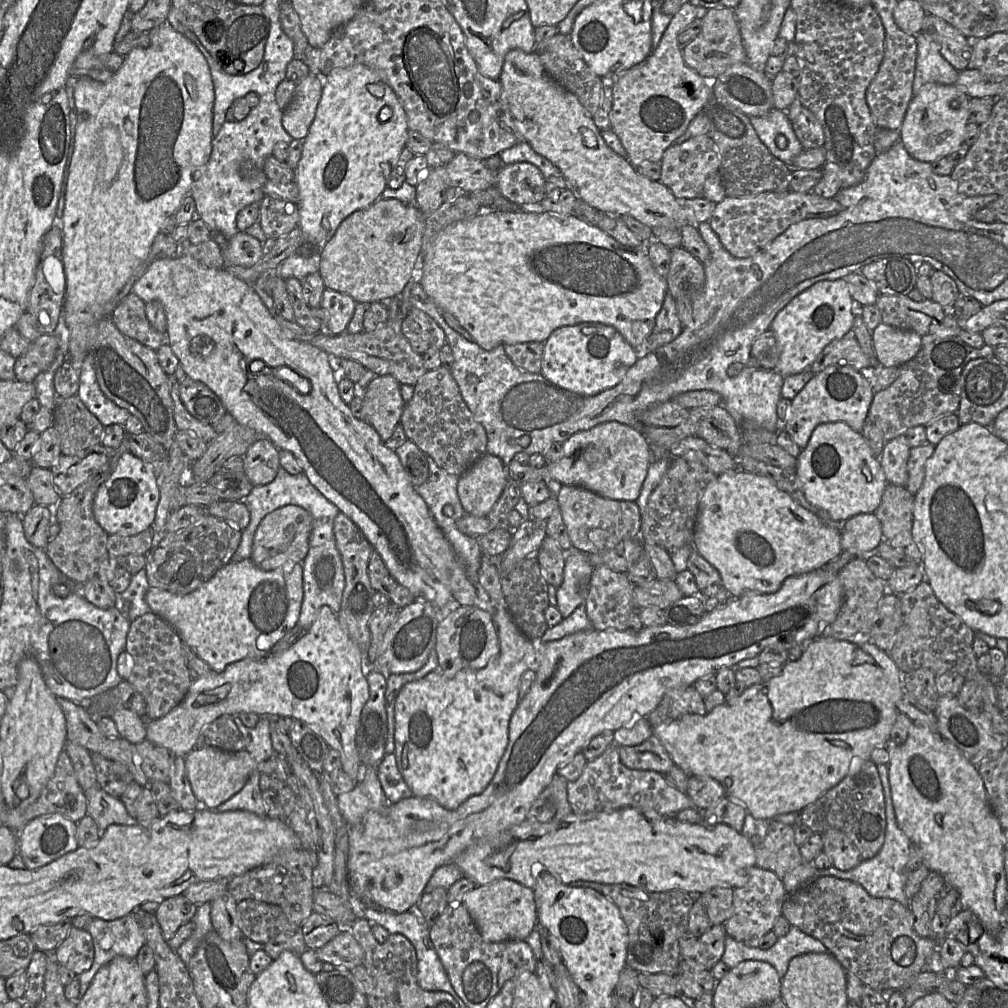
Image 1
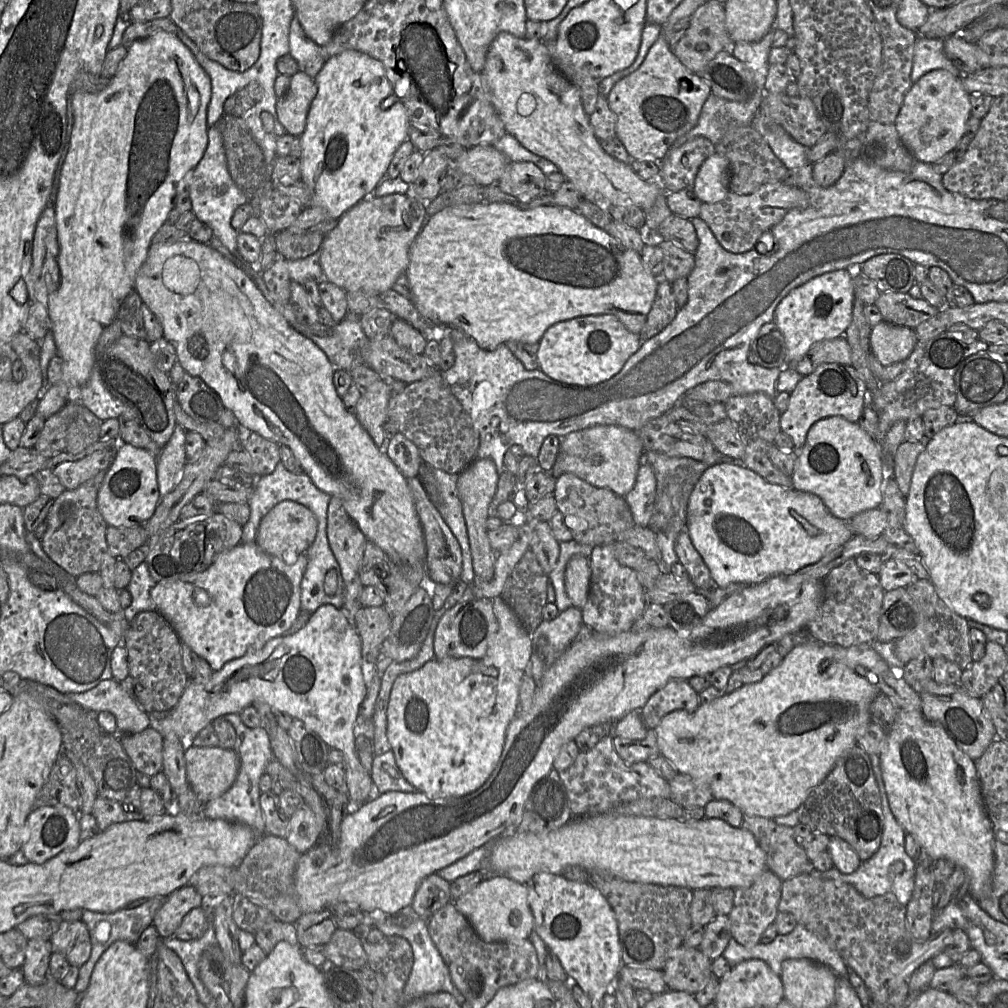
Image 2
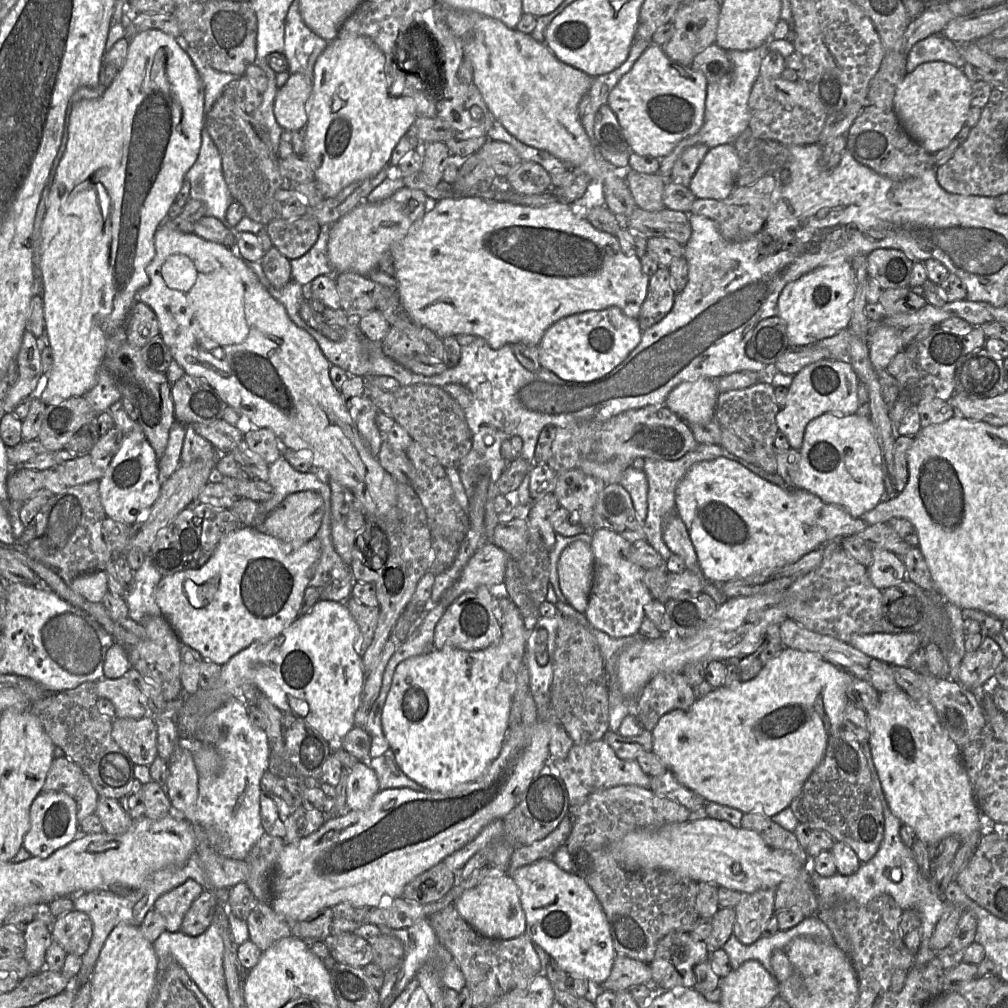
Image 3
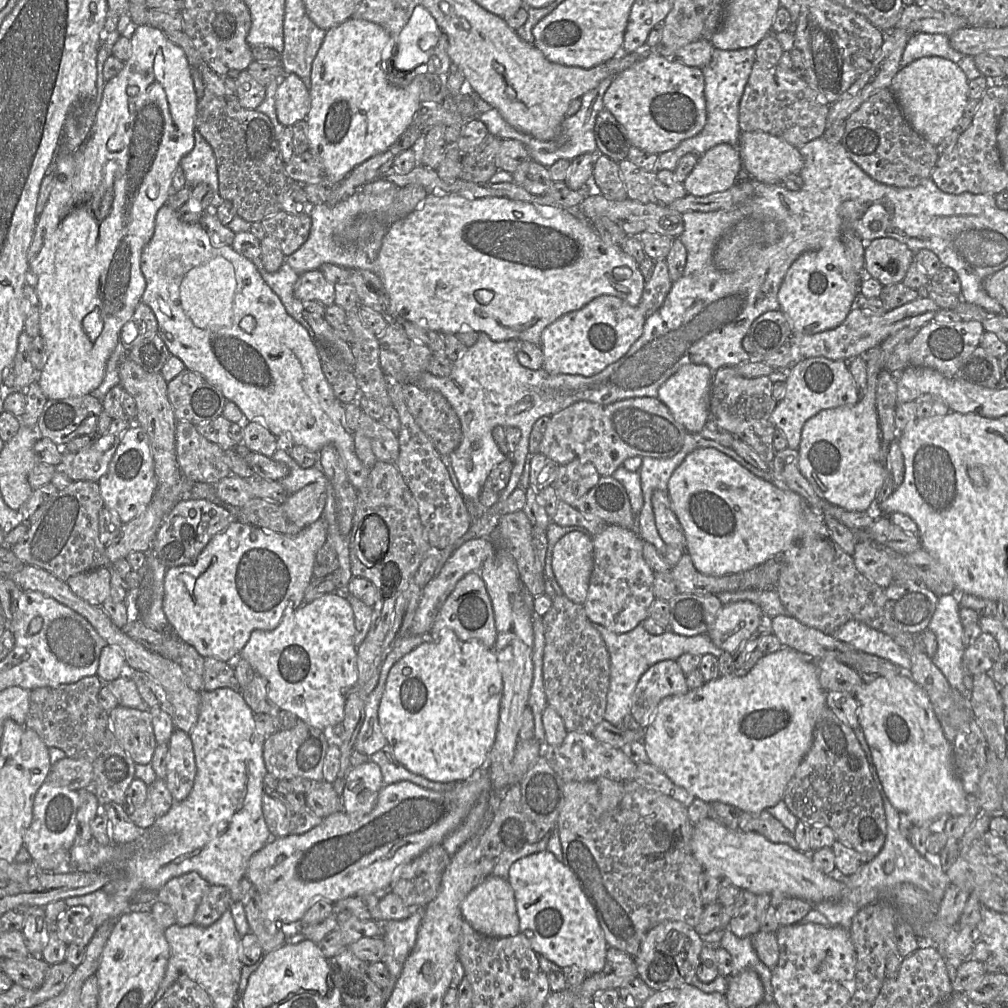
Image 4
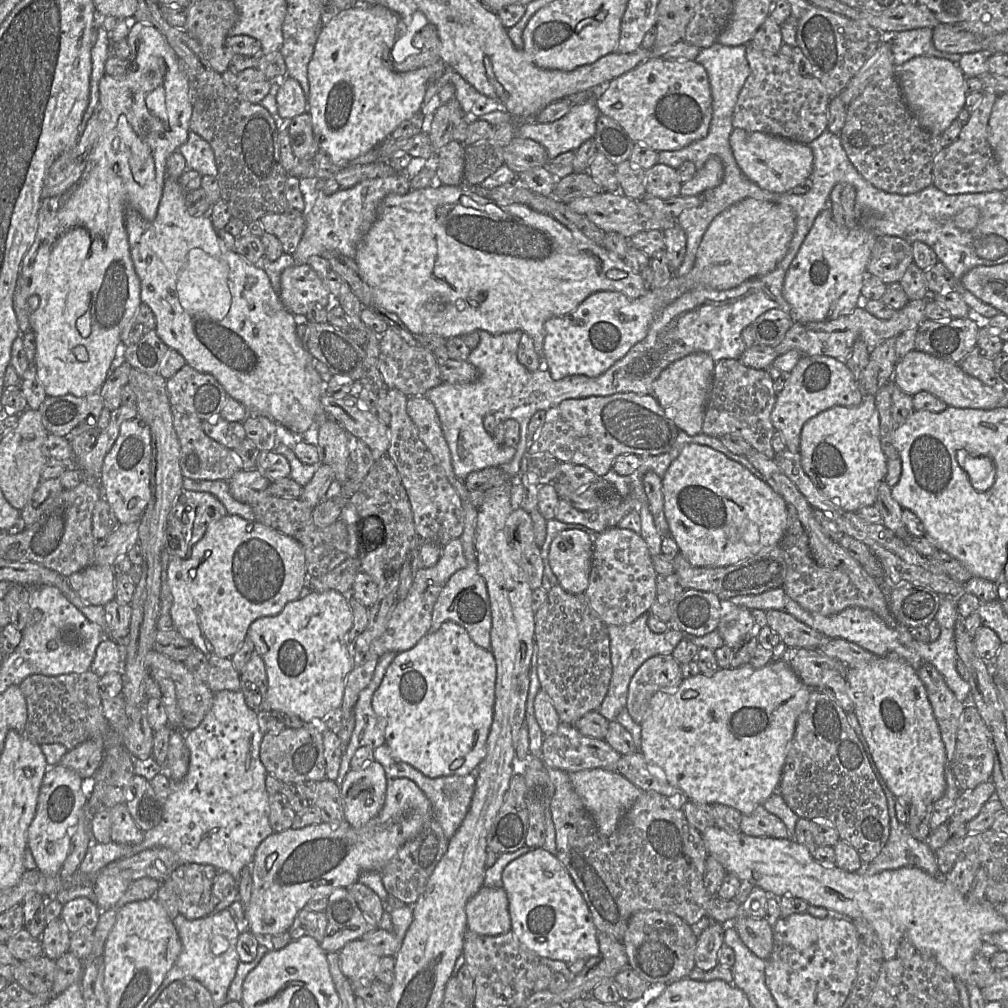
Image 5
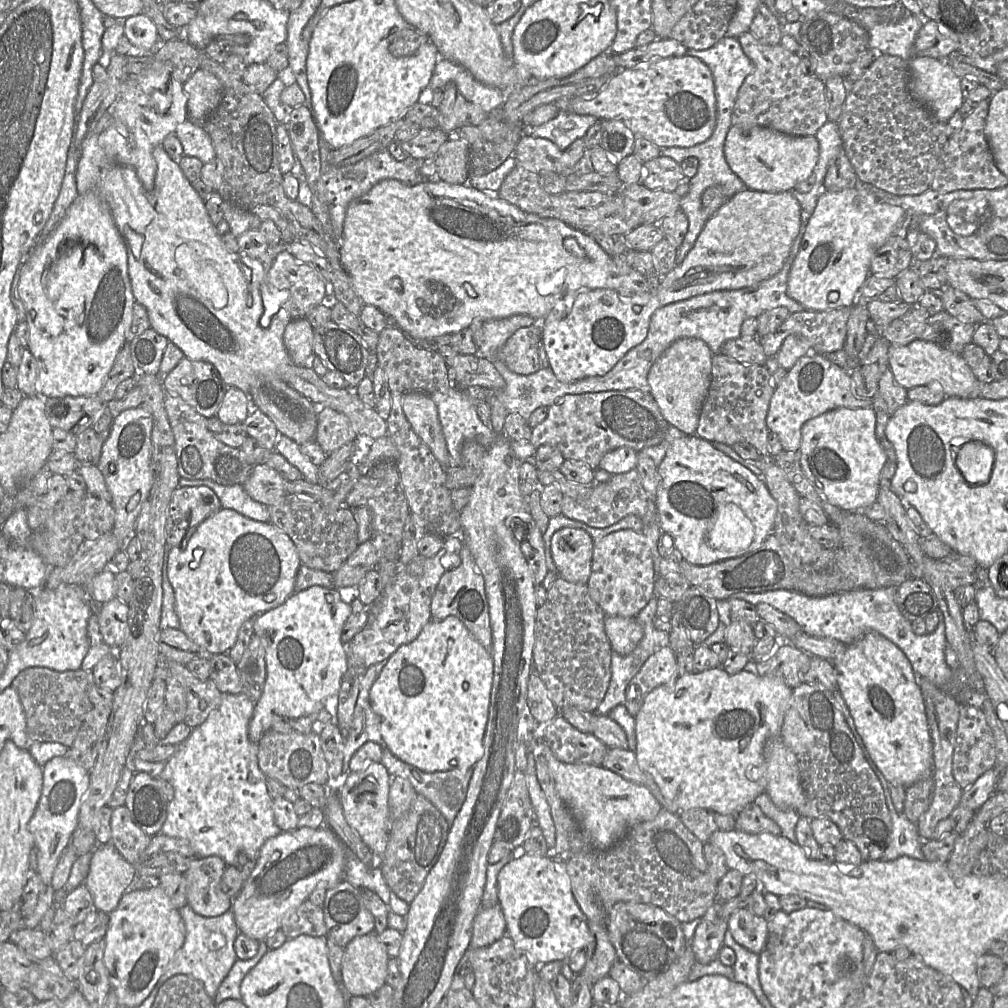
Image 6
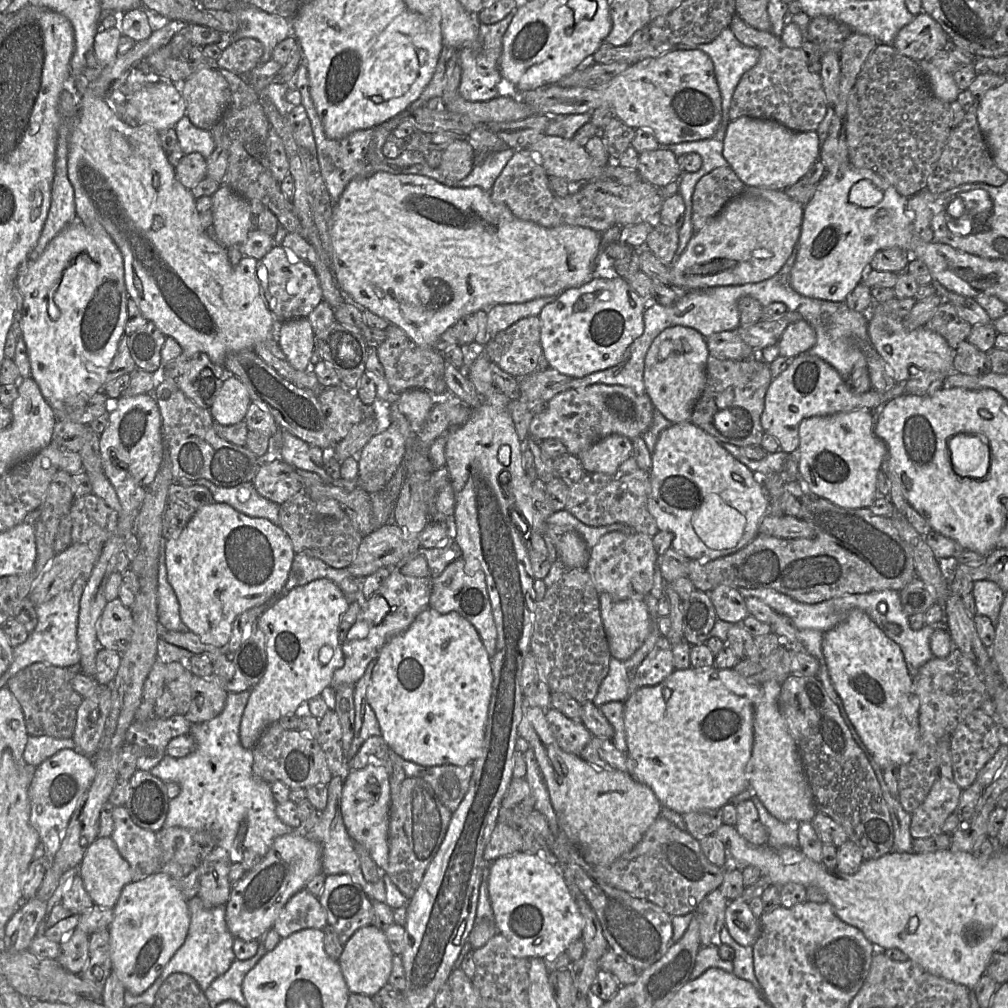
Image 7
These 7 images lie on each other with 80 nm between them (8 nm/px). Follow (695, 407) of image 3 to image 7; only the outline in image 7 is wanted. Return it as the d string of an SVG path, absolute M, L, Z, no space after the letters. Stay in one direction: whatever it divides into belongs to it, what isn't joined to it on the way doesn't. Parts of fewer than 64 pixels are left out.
M677 325L666 328L653 340L645 357L646 394L654 407L671 423L691 420L694 405L705 388L709 355L706 338L690 327Z

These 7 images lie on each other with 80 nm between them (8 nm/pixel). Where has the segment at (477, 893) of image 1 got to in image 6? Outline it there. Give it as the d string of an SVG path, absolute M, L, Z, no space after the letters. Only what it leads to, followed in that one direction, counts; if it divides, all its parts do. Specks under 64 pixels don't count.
M501 906L480 908L474 918L470 948L488 946L504 935L507 935L506 921Z

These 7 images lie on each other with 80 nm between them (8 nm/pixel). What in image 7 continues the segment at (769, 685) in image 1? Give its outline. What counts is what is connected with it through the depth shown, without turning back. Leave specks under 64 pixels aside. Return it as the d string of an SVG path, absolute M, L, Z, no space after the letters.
M714 666L675 669L661 683L639 688L624 701L628 773L649 786L663 807L679 814L722 808L750 785L746 766L753 745L754 711L761 698L761 684L747 681L734 669Z

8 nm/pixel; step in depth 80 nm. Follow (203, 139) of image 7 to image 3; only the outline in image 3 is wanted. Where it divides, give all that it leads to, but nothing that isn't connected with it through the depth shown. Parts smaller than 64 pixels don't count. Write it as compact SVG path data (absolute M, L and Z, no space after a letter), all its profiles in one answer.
M205 127L202 130L202 143L199 156L195 164L187 172L186 179L190 182L190 198L200 200L206 205L205 215L216 217L226 226L230 226L226 221L226 213L230 204L235 200L223 175L220 152Z

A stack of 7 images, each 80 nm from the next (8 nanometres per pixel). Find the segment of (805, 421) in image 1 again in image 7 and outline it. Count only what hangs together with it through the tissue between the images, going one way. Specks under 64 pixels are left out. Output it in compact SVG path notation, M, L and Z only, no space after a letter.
M800 354L791 360L786 370L784 370L778 377L772 379L765 395L764 410L761 414L761 425L764 433L769 433L774 436L780 445L780 449L783 452L790 454L790 456L797 457L798 462L798 429L802 420L813 416L827 416L839 412L850 412L860 408L874 409L876 407L882 407L891 399L903 395L905 393L905 388L905 382L896 382L895 385L886 392L880 393L871 389L861 395L855 395L852 394L846 386L846 380L844 380L837 370L829 363L817 356Z

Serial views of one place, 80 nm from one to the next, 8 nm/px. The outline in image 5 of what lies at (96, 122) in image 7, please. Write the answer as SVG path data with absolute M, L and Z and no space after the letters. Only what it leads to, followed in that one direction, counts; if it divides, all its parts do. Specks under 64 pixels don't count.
M167 176L154 220L148 221L131 209L128 209L126 213L126 230L131 257L141 283L140 299L142 303L152 310L155 316L155 331L157 335L169 348L179 352L185 359L186 364L198 372L214 376L223 386L227 395L240 402L248 410L249 415L265 416L283 426L288 426L288 422L299 418L300 414L313 415L314 422L312 426L299 438L312 442L317 446L318 426L327 416L321 405L321 398L326 393L326 383L315 369L314 360L317 359L310 354L297 335L297 322L294 314L285 308L279 295L273 289L267 273L262 268L257 267L256 264L248 261L241 254L225 246L208 216L195 217L188 213L186 198L187 193L183 190L179 180Z

